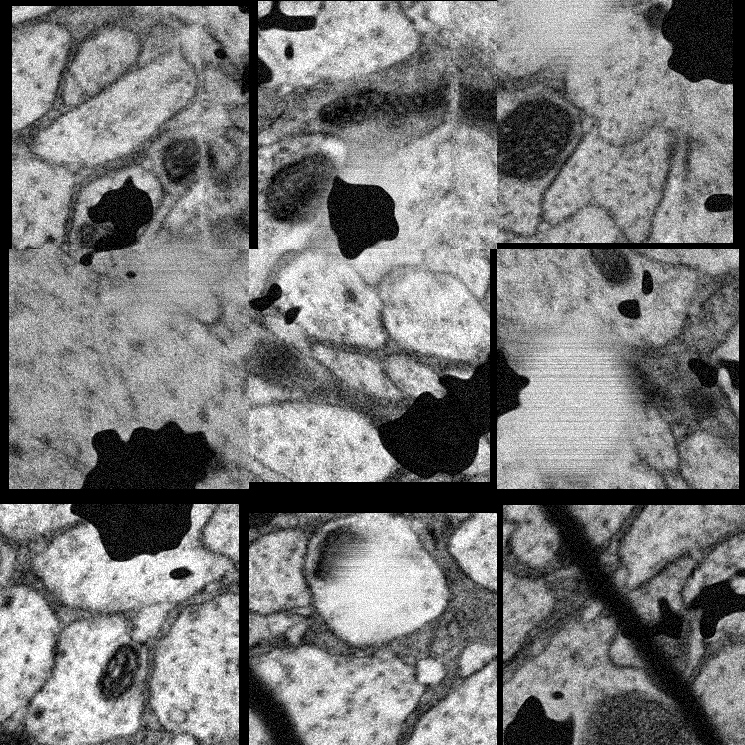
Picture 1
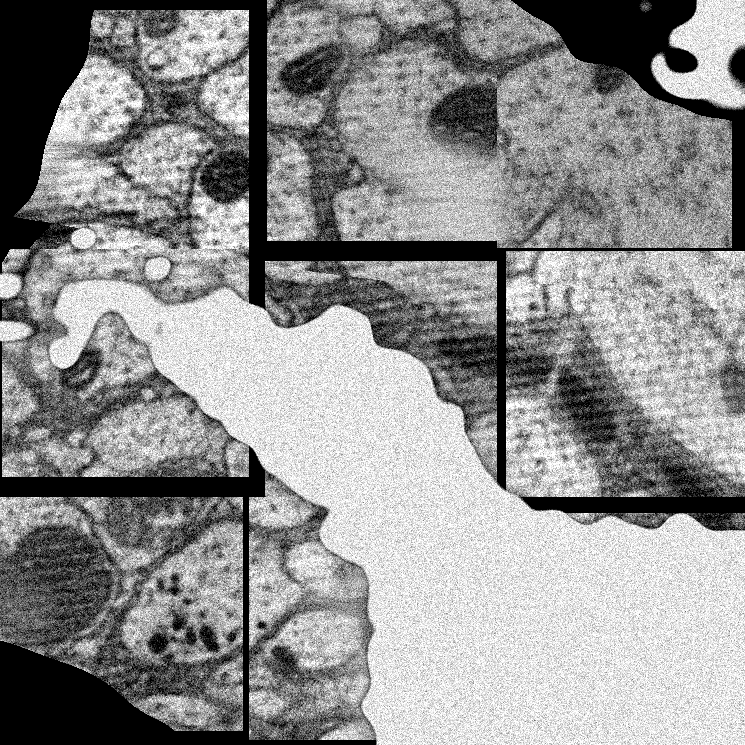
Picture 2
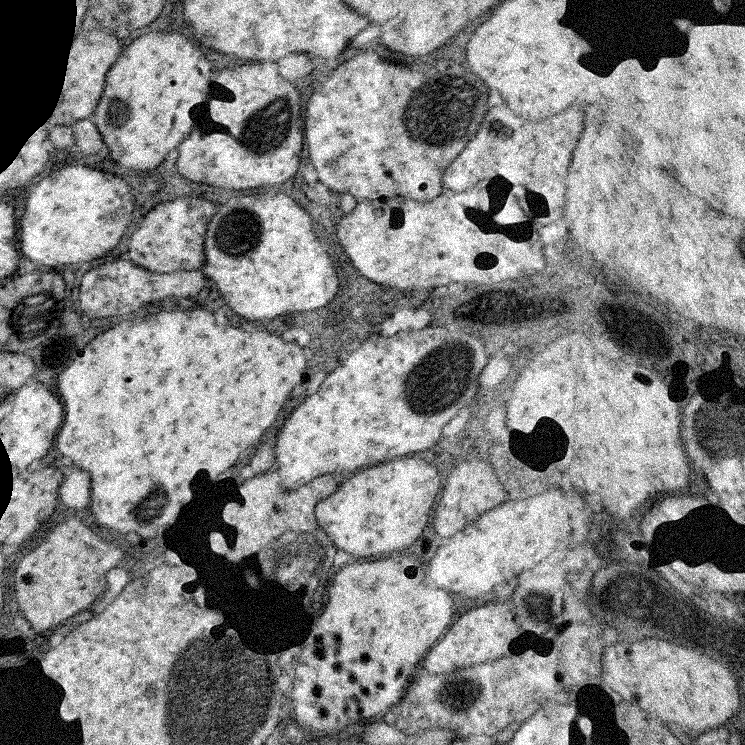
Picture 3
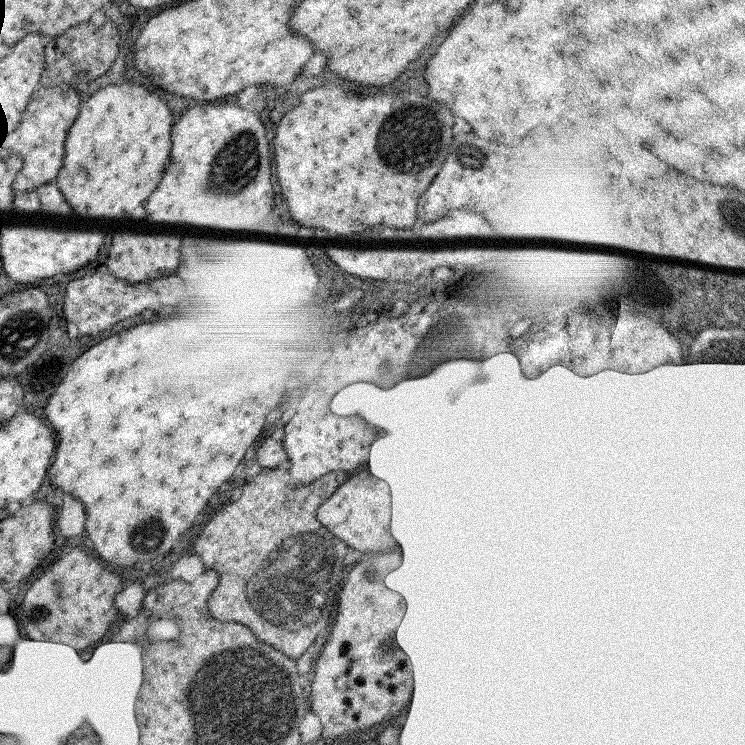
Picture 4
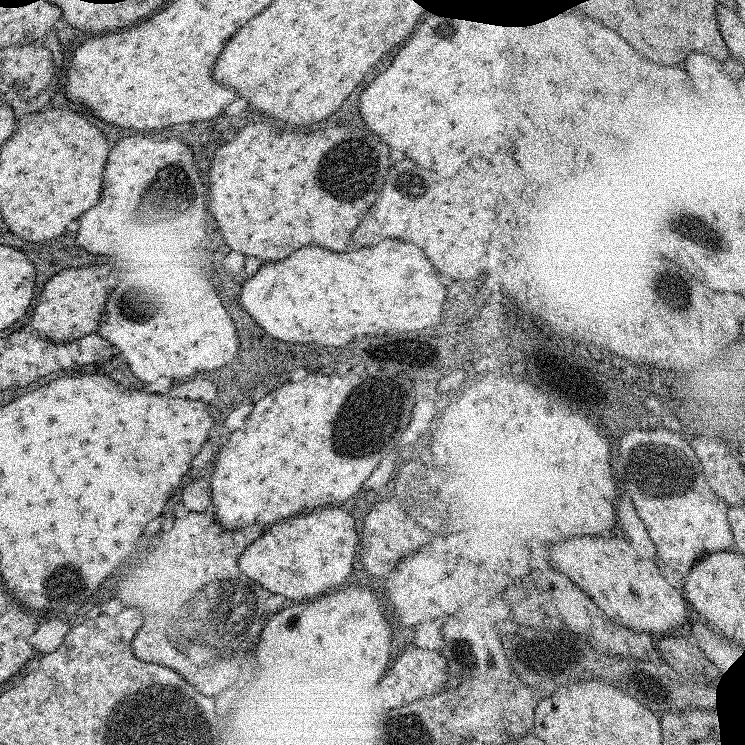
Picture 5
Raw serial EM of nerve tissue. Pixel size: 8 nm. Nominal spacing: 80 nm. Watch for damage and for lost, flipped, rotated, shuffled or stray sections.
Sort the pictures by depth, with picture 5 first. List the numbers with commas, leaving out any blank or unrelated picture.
5, 4, 3, 2, 1

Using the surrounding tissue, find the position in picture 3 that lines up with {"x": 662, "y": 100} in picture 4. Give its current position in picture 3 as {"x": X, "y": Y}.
{"x": 689, "y": 126}

